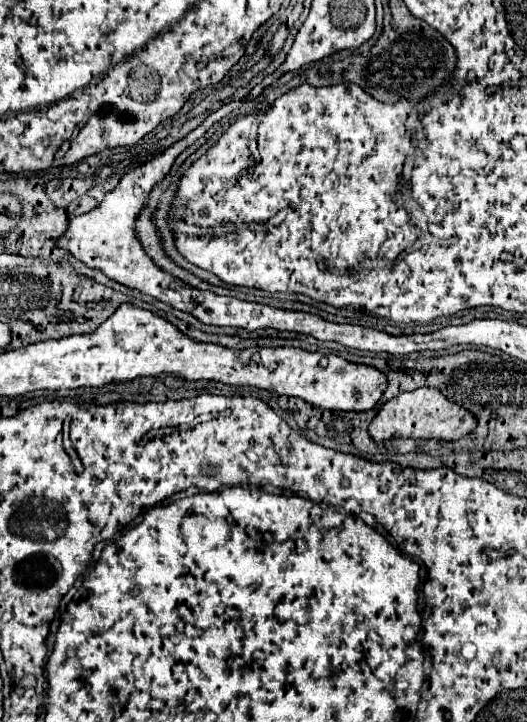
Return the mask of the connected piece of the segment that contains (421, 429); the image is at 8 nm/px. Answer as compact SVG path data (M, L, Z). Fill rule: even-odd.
M419 387L415 391L401 393L399 397L389 399L383 403L369 425L369 435L373 441L387 441L387 439L399 439L399 437L409 437L409 439L461 439L467 433L475 429L477 421L469 411L459 407L457 403L445 399L437 389L429 387Z

